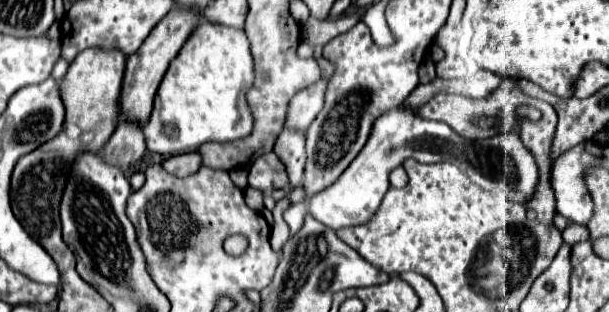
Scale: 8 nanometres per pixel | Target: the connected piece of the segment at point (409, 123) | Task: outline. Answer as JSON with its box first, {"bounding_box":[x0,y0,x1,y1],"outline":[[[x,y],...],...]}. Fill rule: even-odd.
{"bounding_box":[309,105,537,231],"outline":[[[399,105],[375,119],[363,151],[359,151],[343,175],[331,187],[309,199],[309,215],[333,231],[367,223],[389,191],[389,173],[403,165],[407,157],[415,157],[423,163],[455,163],[465,175],[469,175],[473,183],[479,183],[479,187],[491,193],[505,193],[515,203],[525,203],[531,199],[537,185],[537,165],[533,153],[523,145],[517,129],[497,133],[489,139],[469,141],[459,137],[441,121],[427,121],[419,117],[415,107]]]}

